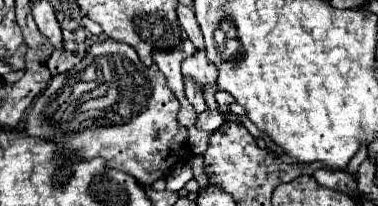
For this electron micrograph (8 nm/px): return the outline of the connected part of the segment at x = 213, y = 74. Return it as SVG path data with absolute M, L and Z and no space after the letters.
M195 52L191 58L185 58L181 68L183 68L183 76L195 80L201 86L201 90L205 90L207 86L213 86L217 80L217 70L205 58L205 52Z

